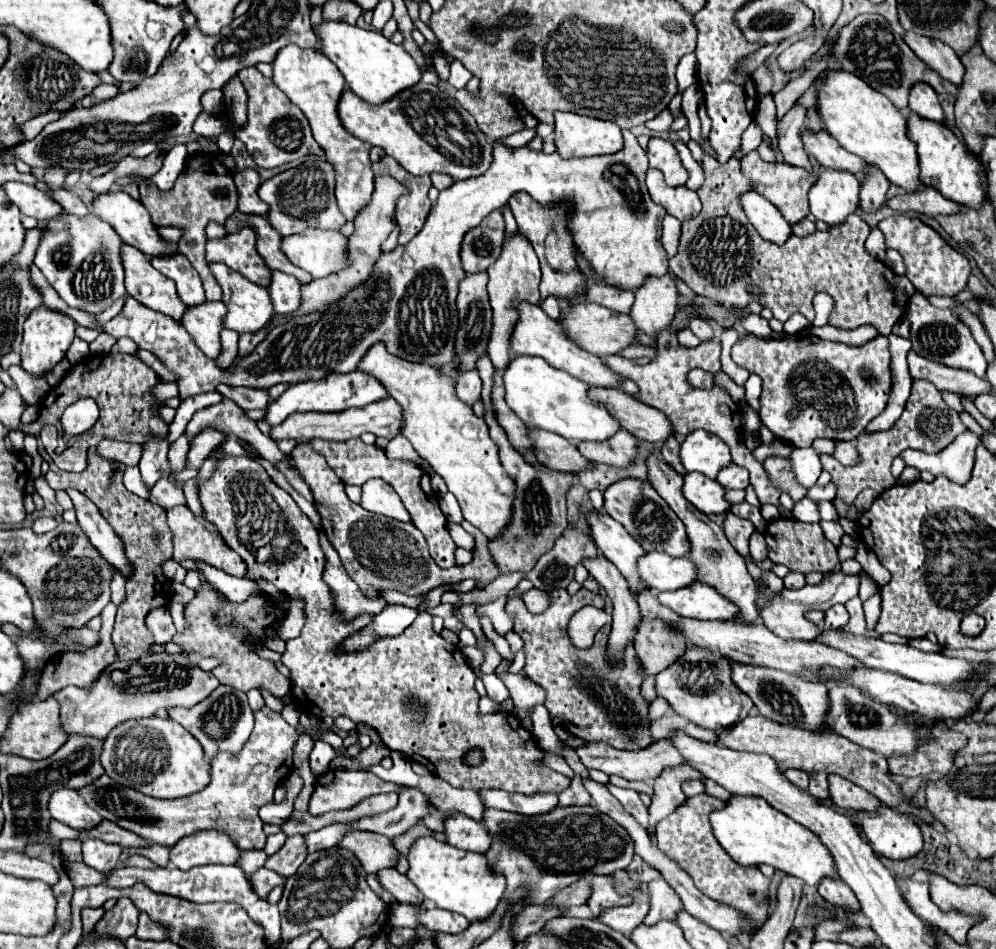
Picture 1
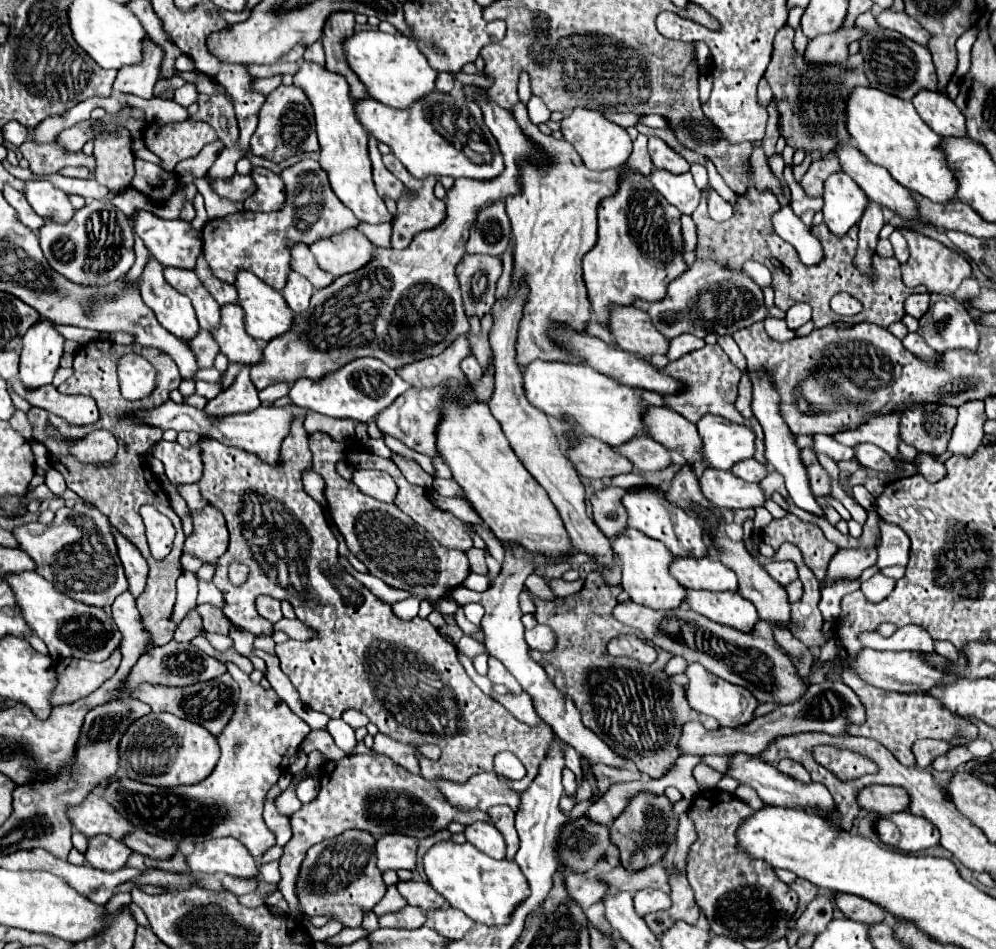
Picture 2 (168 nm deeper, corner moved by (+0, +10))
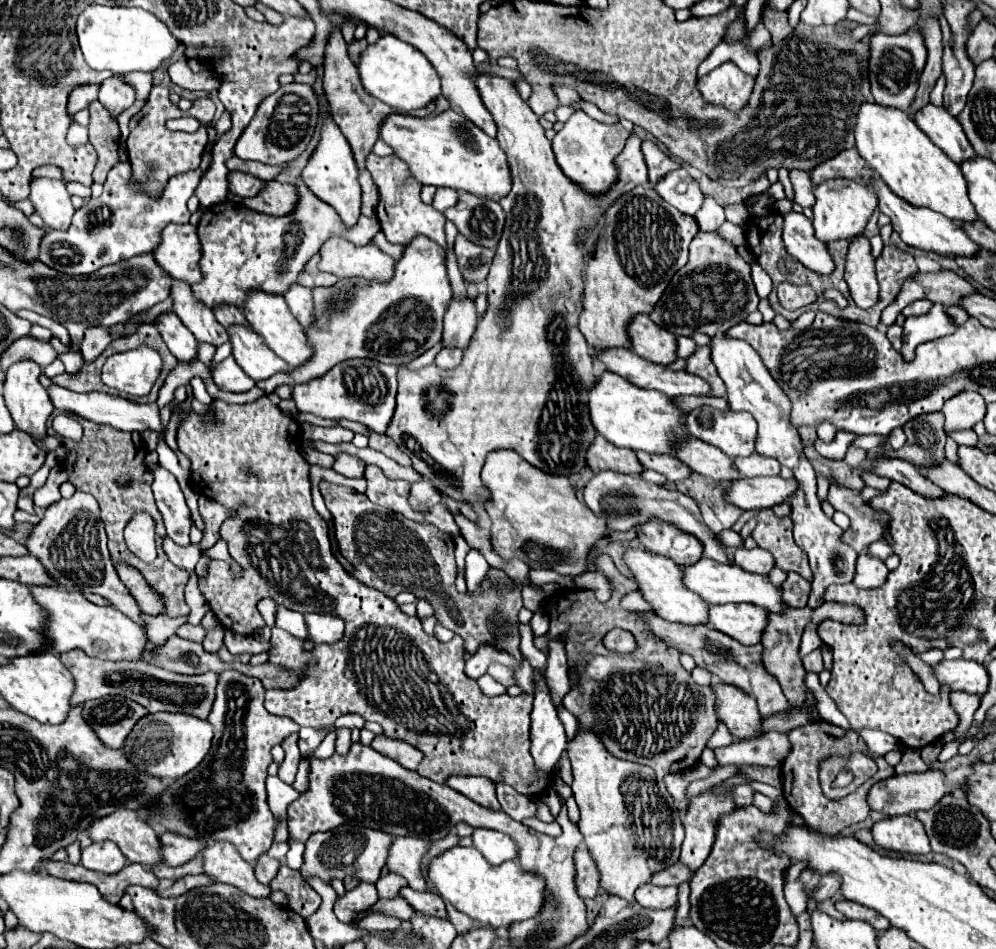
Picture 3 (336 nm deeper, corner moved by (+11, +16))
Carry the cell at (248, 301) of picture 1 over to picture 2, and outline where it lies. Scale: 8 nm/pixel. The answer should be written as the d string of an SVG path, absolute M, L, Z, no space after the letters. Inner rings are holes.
M239 272L237 274L237 280L235 280L235 288L237 288L237 294L239 294L239 306L243 308L245 312L245 328L247 328L247 334L257 338L257 340L265 340L269 342L271 338L275 336L281 336L285 334L289 328L291 328L291 322L293 322L293 310L287 308L287 302L283 300L281 292L267 286L263 280L259 280L255 274L251 272Z

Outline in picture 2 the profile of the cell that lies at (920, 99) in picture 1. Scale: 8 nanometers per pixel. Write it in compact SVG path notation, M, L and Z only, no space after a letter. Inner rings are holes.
M919 90L911 102L923 122L939 136L965 136L965 116L945 94Z

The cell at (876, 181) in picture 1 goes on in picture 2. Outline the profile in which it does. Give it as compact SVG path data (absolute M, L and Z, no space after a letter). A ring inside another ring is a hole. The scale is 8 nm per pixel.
M877 202L867 204L867 210L863 212L863 218L859 220L859 250L855 256L855 266L863 272L869 274L871 266L871 254L875 252L875 244L879 238L879 230L883 228L883 212Z

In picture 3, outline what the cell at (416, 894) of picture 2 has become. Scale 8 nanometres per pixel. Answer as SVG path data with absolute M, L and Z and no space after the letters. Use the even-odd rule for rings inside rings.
M402 888L400 890L400 896L408 900L408 904L420 912L420 914L426 914L426 916L436 916L436 918L446 918L446 904L444 900L434 894L434 892L416 892L412 888Z

